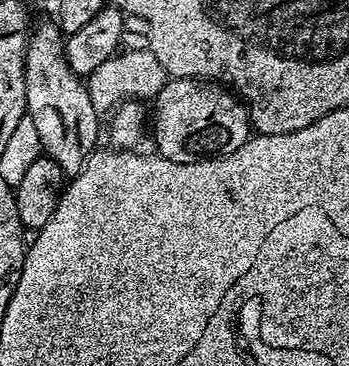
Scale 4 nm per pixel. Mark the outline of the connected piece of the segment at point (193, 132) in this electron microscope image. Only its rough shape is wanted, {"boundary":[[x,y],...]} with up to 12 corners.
{"boundary":[[166,79],[151,108],[156,155],[235,154],[249,109],[211,80]]}

